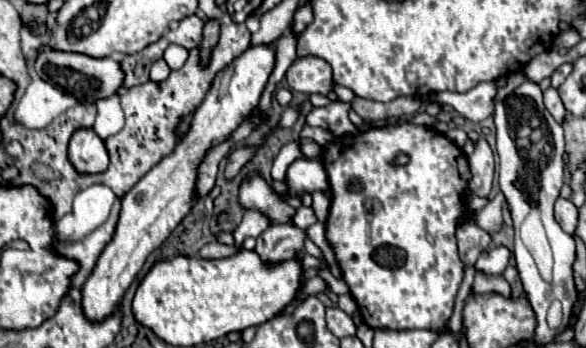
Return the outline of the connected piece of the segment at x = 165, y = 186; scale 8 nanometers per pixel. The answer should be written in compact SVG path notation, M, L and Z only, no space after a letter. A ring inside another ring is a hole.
M249 46L239 58L235 58L235 62L231 62L229 66L225 66L213 80L205 100L201 102L201 106L195 110L193 118L191 118L191 128L189 132L179 140L179 144L175 146L175 150L167 156L161 158L161 162L151 168L135 186L133 190L123 198L123 206L121 206L121 216L117 222L117 230L113 240L107 244L107 248L103 250L103 254L97 260L97 266L93 270L93 274L87 278L85 286L83 286L83 310L85 316L89 320L103 320L105 316L113 314L125 294L125 290L129 288L129 284L135 280L137 272L143 268L147 256L163 244L163 240L171 234L171 230L177 228L177 224L187 216L187 212L191 210L191 206L197 202L197 194L195 194L195 180L197 180L197 166L203 162L205 152L223 142L243 120L245 116L259 104L259 98L265 90L265 84L269 80L269 74L273 72L275 66L275 48L271 46Z

